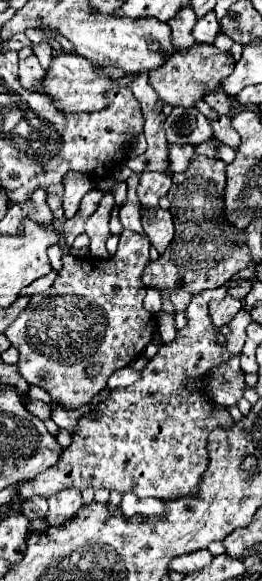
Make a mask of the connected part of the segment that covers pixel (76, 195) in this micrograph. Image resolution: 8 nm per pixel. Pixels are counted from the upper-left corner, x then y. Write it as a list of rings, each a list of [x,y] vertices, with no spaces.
[[[69,174],[69,178],[65,178],[65,198],[63,198],[63,208],[65,208],[65,218],[73,218],[79,210],[79,202],[81,198],[93,190],[93,182],[91,178],[85,178],[85,174]]]

